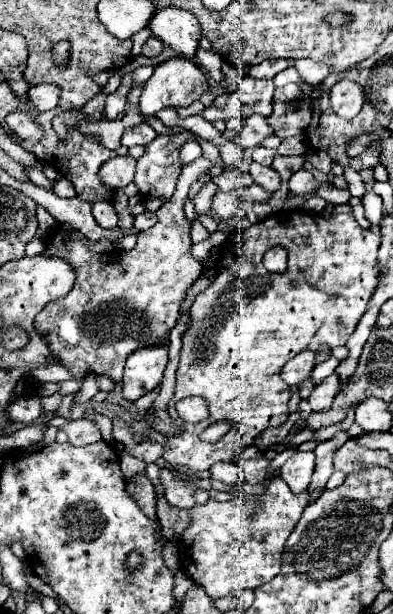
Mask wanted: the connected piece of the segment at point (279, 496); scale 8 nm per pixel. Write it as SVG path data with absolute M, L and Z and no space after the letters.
M277 476L261 496L233 498L229 502L209 498L205 504L195 504L189 508L191 522L181 534L185 572L193 582L201 584L211 598L223 598L245 588L255 590L273 580L281 570L279 560L285 540L299 522L307 502L307 494L293 494Z

